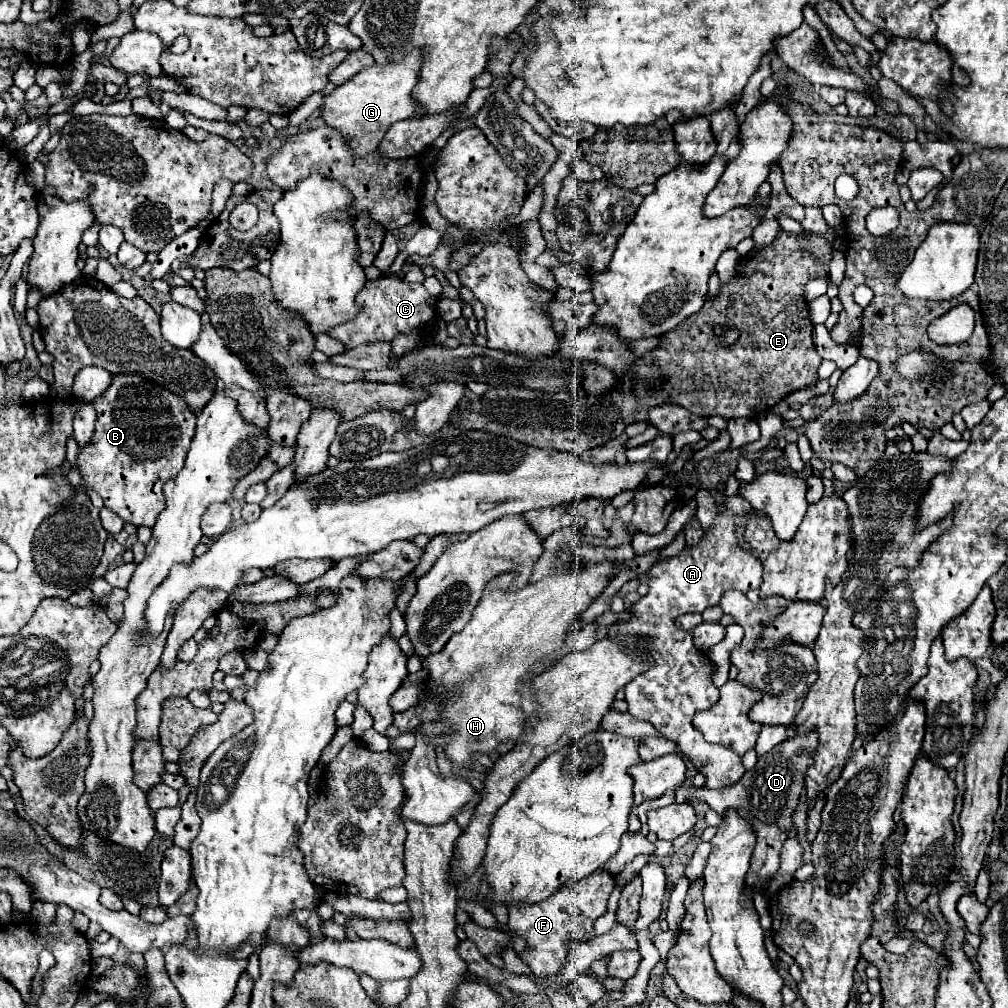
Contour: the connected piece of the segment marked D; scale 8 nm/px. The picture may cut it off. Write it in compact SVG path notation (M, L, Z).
M815 730L797 734L789 740L783 740L781 744L777 744L771 752L759 756L755 768L747 770L745 776L737 784L731 784L729 788L709 790L705 786L701 786L701 788L681 786L675 792L675 802L685 802L687 798L693 798L693 800L697 798L697 800L707 802L719 814L723 814L727 808L733 808L753 826L753 830L757 832L757 846L751 856L751 866L747 872L745 892L749 892L749 894L759 892L765 898L769 896L767 884L779 870L781 848L789 836L789 828L793 828L791 816L799 804L799 796L805 786L805 772L807 772L809 764L813 764L813 752L815 752L817 744L819 744L819 736Z

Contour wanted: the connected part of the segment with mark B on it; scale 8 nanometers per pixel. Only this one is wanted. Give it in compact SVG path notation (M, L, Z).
M113 376L111 386L101 396L97 396L93 404L97 410L93 440L79 450L77 460L73 464L73 468L79 470L83 478L81 486L85 490L95 490L103 498L105 508L113 510L125 522L133 526L153 528L159 512L165 508L163 484L177 476L185 466L185 456L195 436L197 416L187 408L181 398L177 400L177 396L173 396L169 390L141 376Z

